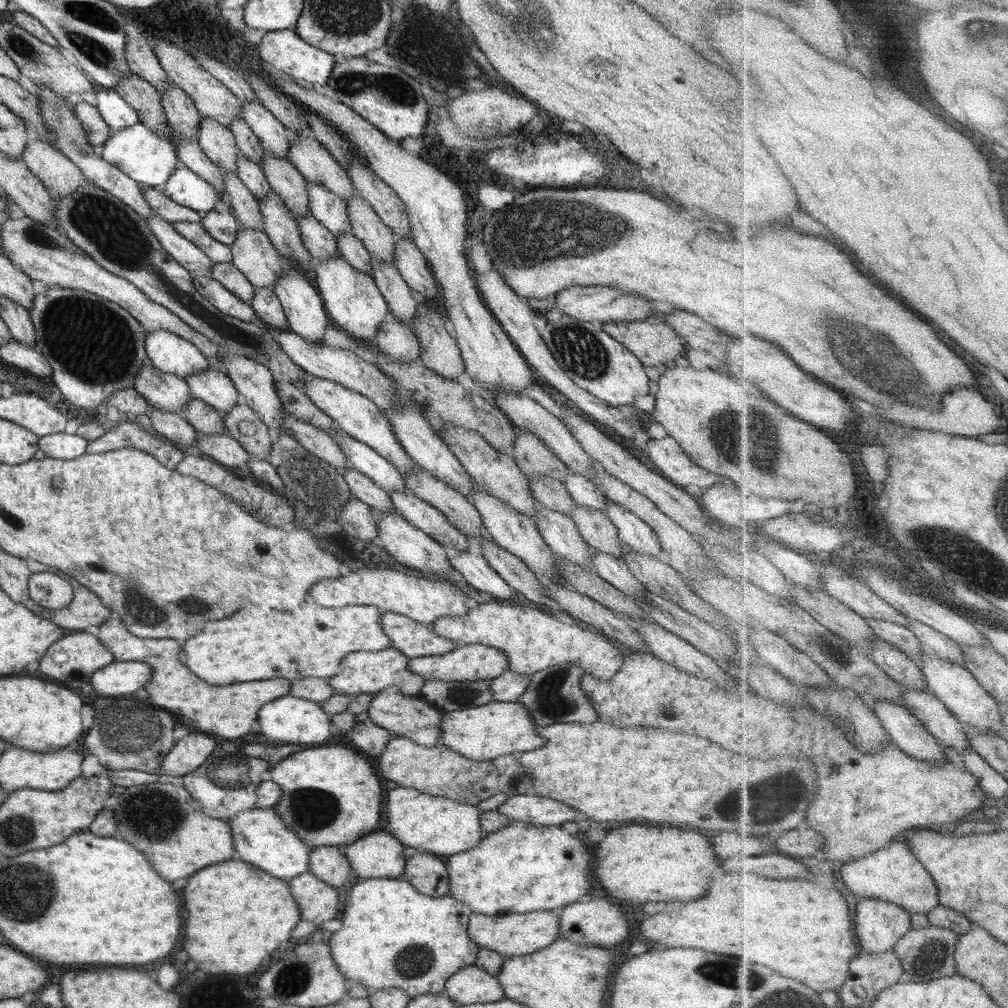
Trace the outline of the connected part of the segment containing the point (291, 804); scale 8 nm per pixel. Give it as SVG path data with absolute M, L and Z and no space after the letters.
M318 746L318 748L306 748L306 750L300 750L298 754L292 754L290 758L282 758L281 761L278 761L276 764L270 767L270 776L269 778L276 784L282 787L282 796L278 800L278 804L275 804L275 812L282 817L282 821L286 823L286 826L290 829L296 831L296 835L309 845L309 848L312 849L318 846L336 846L336 845L348 845L356 842L359 838L366 836L367 834L372 833L378 829L382 818L384 818L384 790L382 790L382 782L380 782L380 777L376 774L372 762L364 754L352 750L352 748L346 748L346 746Z

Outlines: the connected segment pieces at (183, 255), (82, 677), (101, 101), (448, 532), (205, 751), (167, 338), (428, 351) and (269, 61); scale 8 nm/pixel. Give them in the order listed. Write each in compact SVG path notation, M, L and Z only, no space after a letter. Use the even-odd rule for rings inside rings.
M157 215L146 220L150 231L156 236L160 245L168 252L175 262L178 262L188 271L207 271L211 275L214 262L206 256L200 248L190 243L184 236L181 236L172 227L172 223L167 222Z
M67 631L60 640L56 640L56 642L48 648L46 656L39 662L38 670L40 670L40 674L44 674L44 676L52 678L52 680L56 680L56 682L62 682L64 687L76 690L76 693L84 698L84 702L86 702L90 696L92 696L92 698L96 696L94 691L89 687L92 674L95 674L96 670L112 664L114 661L112 651L110 651L98 637L85 631ZM82 686L84 686L84 688L87 687L90 692L88 692L88 694L82 692Z
M97 88L96 108L112 131L140 123L136 110L115 89Z
M411 491L390 492L389 496L402 517L416 528L424 531L430 538L449 551L468 550L469 538L454 527L442 511L430 503L416 497Z
M191 731L180 742L176 742L172 751L168 752L160 766L160 776L184 776L196 770L209 756L214 753L217 740L214 736Z
M154 330L145 339L145 352L156 369L186 380L186 375L208 369L208 358L192 343L168 330Z
M424 303L428 309L416 313L412 319L413 334L419 341L420 362L442 377L456 380L465 370L464 360L457 342L446 331L442 318L445 312L436 303Z
M276 30L263 33L263 38L257 44L258 54L269 68L281 70L283 74L292 76L292 80L311 88L327 84L334 70L334 55L308 44L294 30Z

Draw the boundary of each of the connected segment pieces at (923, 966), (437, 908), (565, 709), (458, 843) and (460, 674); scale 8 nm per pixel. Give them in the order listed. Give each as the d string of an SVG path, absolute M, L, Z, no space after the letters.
M930 924L929 927L923 929L912 929L912 932L900 939L895 948L906 969L906 975L902 977L902 981L906 983L928 982L956 975L958 973L956 950L958 950L960 939L958 932L942 926Z
M367 878L358 880L351 890L347 892L346 898L348 898L348 901L346 902L346 906L344 906L344 914L342 914L342 918L340 919L343 924L342 930L334 932L328 943L330 943L334 963L338 965L338 969L342 971L342 975L344 975L347 980L358 981L358 983L368 988L369 991L391 988L402 989L410 995L410 998L414 998L423 994L444 993L444 984L446 984L446 980L448 980L450 976L456 974L456 971L464 967L475 964L476 954L478 954L481 949L470 939L470 935L468 935L467 931L469 916L473 913L472 908L450 897L450 895L440 898L424 895L416 890L416 887L406 878Z
M570 662L545 668L531 676L527 692L522 694L517 701L527 707L527 710L531 712L531 718L540 727L557 722L591 723L598 721L598 714L593 710L593 703L580 687L580 680L584 676L584 669Z
M396 787L386 794L386 831L390 831L409 852L428 852L444 858L474 848L485 837L480 827L478 805L460 803L440 795L428 795L414 788Z
M481 644L456 647L452 652L443 655L428 655L408 660L408 669L422 676L426 681L441 680L441 682L475 682L475 680L490 680L501 676L508 670L508 655L496 647Z

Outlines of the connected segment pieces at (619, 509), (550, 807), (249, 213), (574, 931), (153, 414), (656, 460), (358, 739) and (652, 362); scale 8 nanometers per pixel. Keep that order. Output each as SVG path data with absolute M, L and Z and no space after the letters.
M612 501L604 505L604 511L612 524L616 526L621 542L626 543L630 549L638 553L664 558L661 543L653 528L646 522L622 505Z
M512 795L500 805L502 812L514 822L526 822L536 826L556 826L573 822L578 810L554 799L540 795Z
M234 171L224 172L224 200L228 203L240 225L240 230L261 230L263 219L259 200Z
M588 898L564 906L558 910L560 915L560 936L580 946L604 946L613 948L615 945L626 944L626 938L630 934L628 920L624 912L618 908L618 904L610 904L608 900L594 898L588 902Z
M150 406L147 416L152 422L152 428L178 448L194 445L198 440L200 433L178 412L162 411Z
M670 435L660 440L648 440L646 453L637 454L678 487L685 488L692 484L706 490L724 481L720 475L708 472L694 463Z
M372 720L357 722L349 731L352 744L370 756L379 756L393 738L390 731L376 725Z
M607 322L599 325L611 338L634 353L644 366L666 366L688 350L684 340L664 322Z

